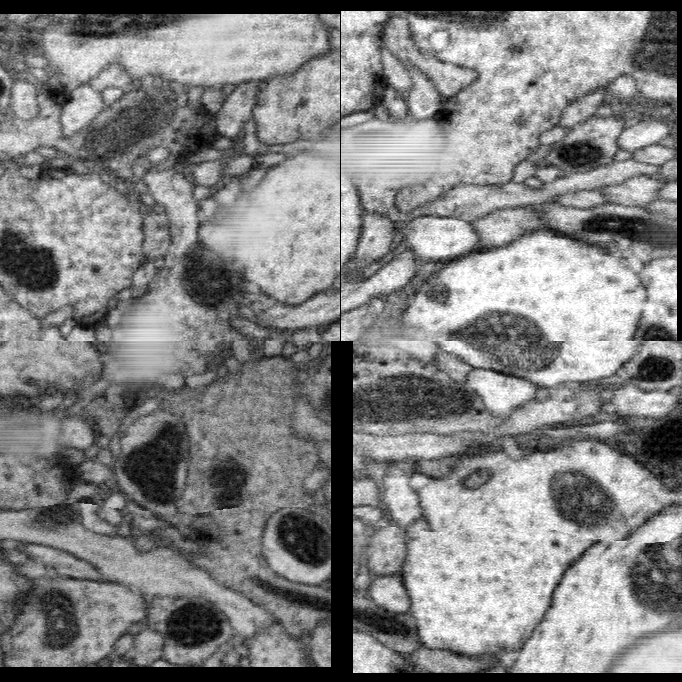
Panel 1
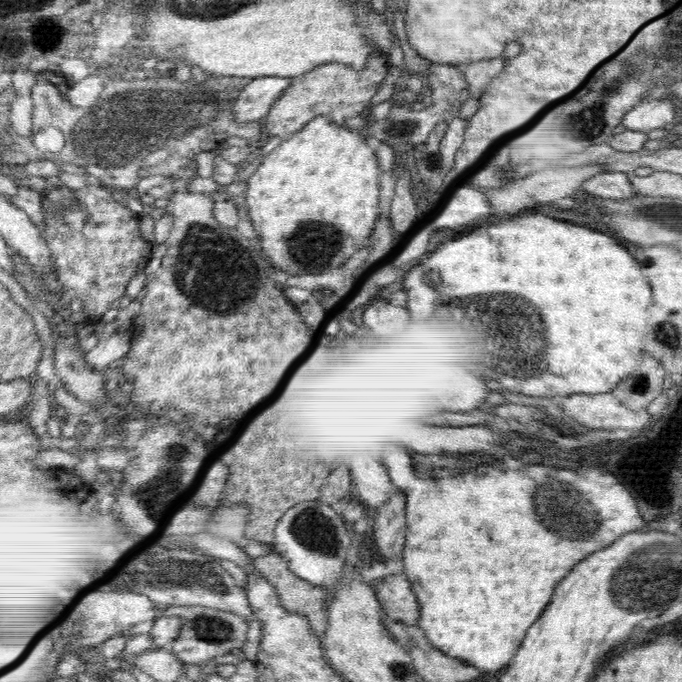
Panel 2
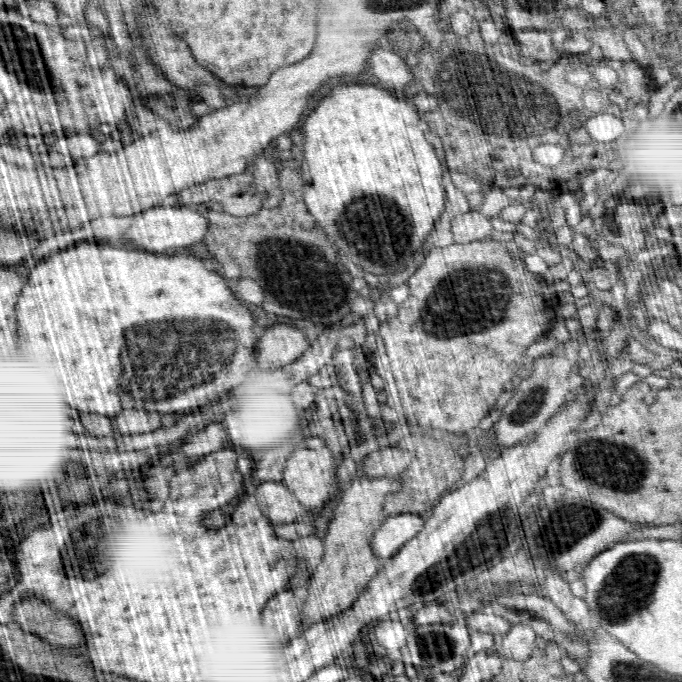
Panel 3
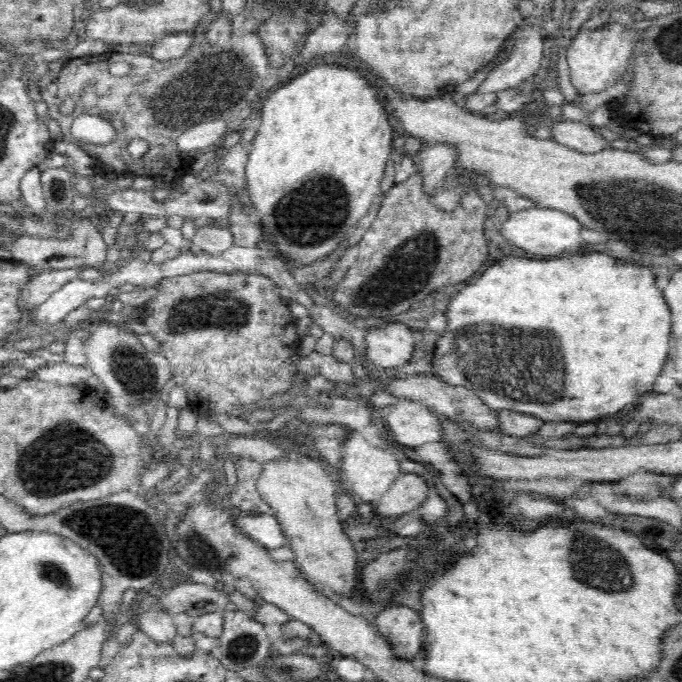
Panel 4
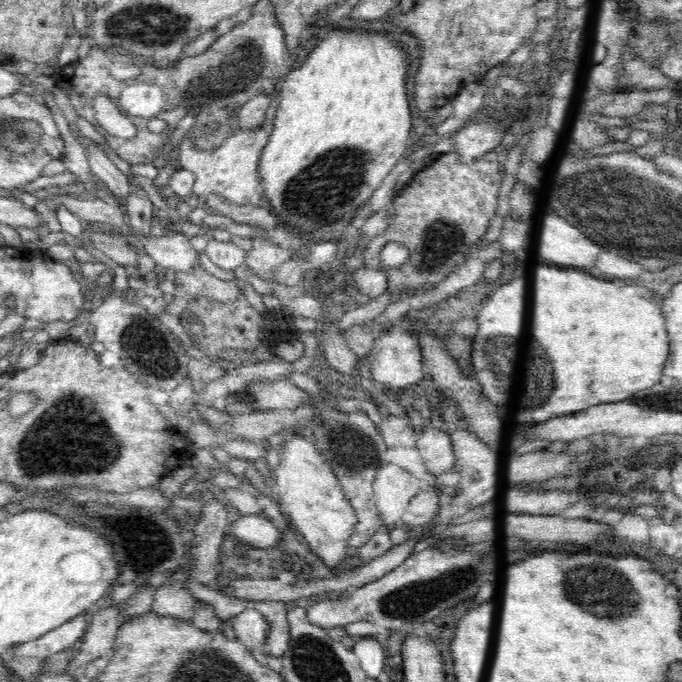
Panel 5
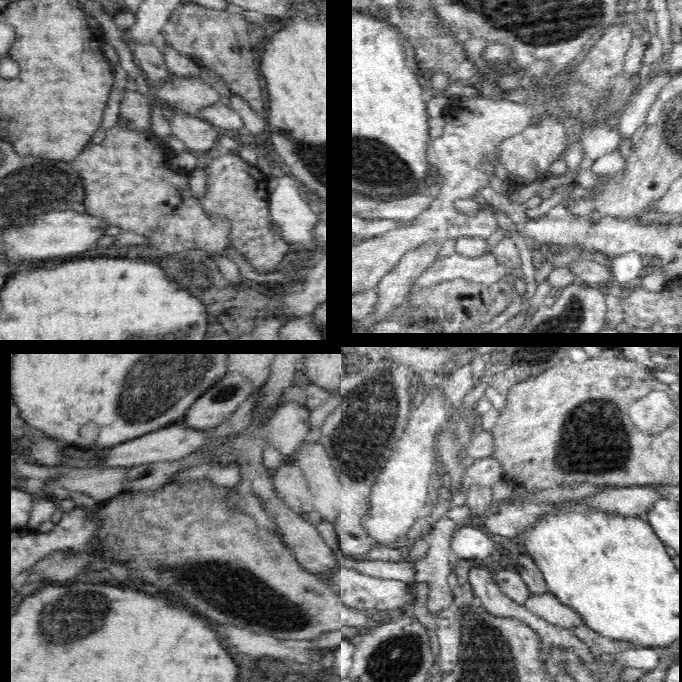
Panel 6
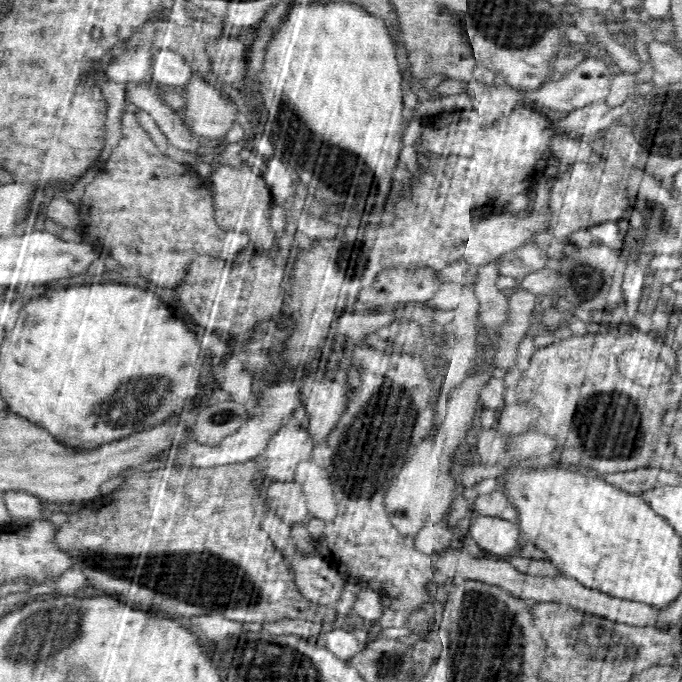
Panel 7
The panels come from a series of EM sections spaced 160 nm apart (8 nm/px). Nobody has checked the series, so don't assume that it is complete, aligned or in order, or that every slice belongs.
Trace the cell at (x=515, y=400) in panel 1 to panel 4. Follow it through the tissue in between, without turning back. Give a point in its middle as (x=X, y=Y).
(x=411, y=424)

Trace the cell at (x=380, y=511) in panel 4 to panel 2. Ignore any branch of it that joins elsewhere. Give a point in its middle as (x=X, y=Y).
(x=389, y=528)

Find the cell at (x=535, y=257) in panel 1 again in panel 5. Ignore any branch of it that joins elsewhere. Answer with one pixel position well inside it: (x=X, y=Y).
(x=540, y=343)

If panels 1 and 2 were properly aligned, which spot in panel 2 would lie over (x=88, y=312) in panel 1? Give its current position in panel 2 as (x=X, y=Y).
(x=90, y=315)

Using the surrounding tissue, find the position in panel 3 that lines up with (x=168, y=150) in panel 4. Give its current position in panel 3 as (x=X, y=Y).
(x=513, y=150)

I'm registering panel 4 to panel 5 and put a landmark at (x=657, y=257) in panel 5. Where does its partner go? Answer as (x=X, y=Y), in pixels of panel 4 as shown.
(x=668, y=243)

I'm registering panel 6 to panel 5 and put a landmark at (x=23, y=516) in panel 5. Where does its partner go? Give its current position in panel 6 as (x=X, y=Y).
(x=631, y=523)

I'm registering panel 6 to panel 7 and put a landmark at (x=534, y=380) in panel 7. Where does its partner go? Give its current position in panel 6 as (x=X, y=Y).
(x=517, y=398)

